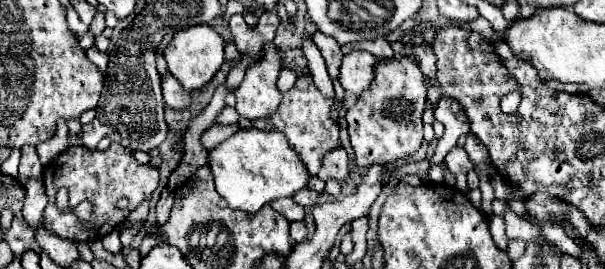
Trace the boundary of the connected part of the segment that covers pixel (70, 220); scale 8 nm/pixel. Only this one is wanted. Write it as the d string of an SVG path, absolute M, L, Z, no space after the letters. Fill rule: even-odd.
M112 143L106 151L98 151L98 149L88 149L88 147L68 147L64 153L60 153L58 155L58 159L54 159L54 161L60 161L60 165L56 167L56 169L60 169L60 173L54 173L54 179L46 179L46 185L48 185L48 193L50 193L50 203L48 203L48 207L44 209L44 225L46 225L46 229L50 229L50 231L54 231L56 235L60 235L60 237L64 237L64 239L68 239L68 241L92 241L92 239L96 239L96 235L108 235L112 229L116 229L122 221L124 221L124 217L132 211L132 209L136 209L142 201L148 201L148 199L152 199L152 193L154 193L154 189L158 187L158 169L154 169L154 167L148 167L148 165L140 165L140 163L136 163L134 161L134 157L132 157L132 151L130 149L126 149L126 147L120 147L120 143ZM60 187L66 187L68 189L68 205L70 207L76 207L78 203L82 203L84 199L88 199L88 201L92 201L94 203L94 213L92 213L92 217L88 219L88 221L80 221L76 215L72 215L72 211L58 211L56 209L56 205L54 205L54 199L56 199L56 193L58 193L58 189ZM122 197L126 197L128 201L130 201L130 205L126 207L126 209L118 209L116 207L116 201L118 199L122 199Z

